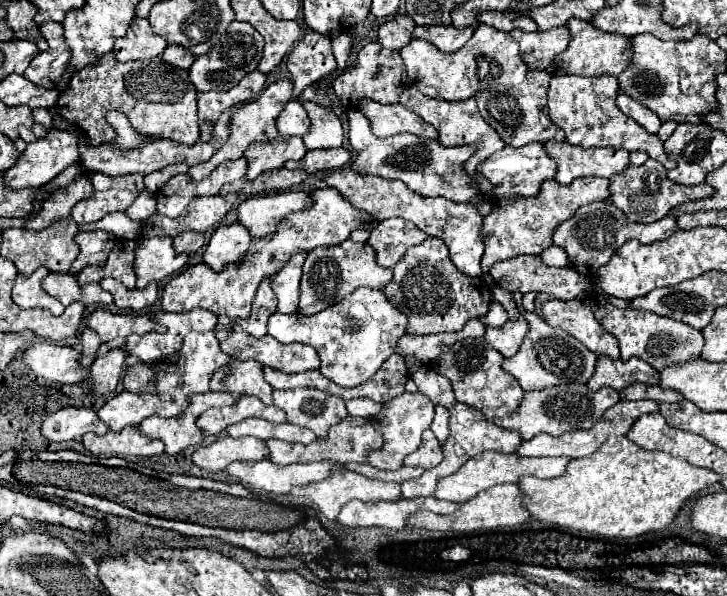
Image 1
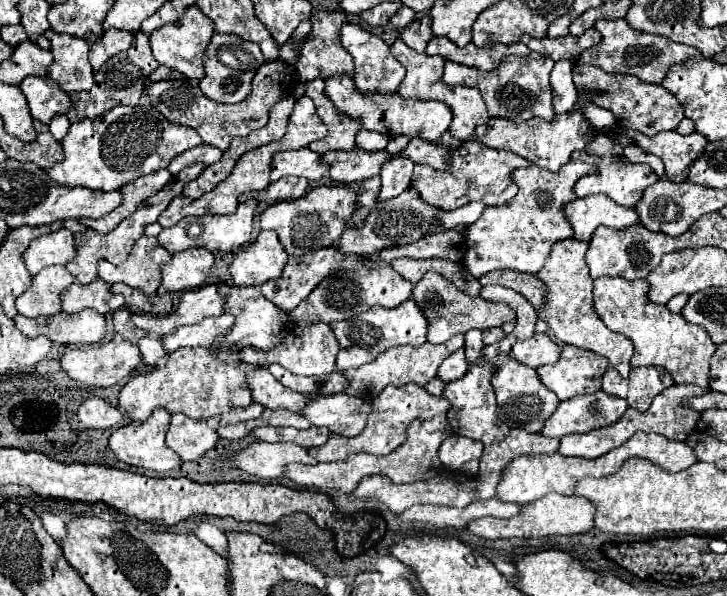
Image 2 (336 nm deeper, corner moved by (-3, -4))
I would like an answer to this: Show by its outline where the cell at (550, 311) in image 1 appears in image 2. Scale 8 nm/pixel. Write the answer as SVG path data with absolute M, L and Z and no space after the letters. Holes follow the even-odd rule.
M563 239L563 241L555 243L545 267L537 273L537 277L543 279L543 283L549 289L547 305L539 313L539 317L547 321L549 329L555 333L555 337L561 343L583 347L583 349L603 355L609 361L609 365L619 371L621 377L627 377L629 369L631 369L629 359L633 355L633 343L625 335L609 331L605 327L605 323L601 321L601 317L595 313L593 279L589 275L587 263L585 263L585 251L587 251L587 243L577 241L577 239Z

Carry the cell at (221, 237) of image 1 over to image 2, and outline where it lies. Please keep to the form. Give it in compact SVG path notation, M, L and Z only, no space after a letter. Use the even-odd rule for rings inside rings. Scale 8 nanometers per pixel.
M261 231L253 243L243 247L231 261L229 271L235 285L263 285L269 279L279 279L287 263L275 231Z

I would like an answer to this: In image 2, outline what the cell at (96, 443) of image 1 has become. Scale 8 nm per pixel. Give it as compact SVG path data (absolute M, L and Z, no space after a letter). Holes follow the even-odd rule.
M155 409L151 413L151 417L143 423L131 423L127 427L117 429L111 437L109 437L109 447L111 451L117 455L119 461L125 461L133 467L143 467L143 469L151 469L151 471L169 471L175 469L181 459L179 455L175 455L167 445L165 445L165 433L169 427L169 419L171 415L163 409Z

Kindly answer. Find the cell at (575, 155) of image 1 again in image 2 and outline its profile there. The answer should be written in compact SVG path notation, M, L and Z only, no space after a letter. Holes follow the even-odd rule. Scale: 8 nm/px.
M597 135L597 139L593 139L583 151L575 151L575 155L571 155L571 161L585 161L595 167L595 173L585 175L575 183L577 197L587 197L593 193L607 193L615 203L633 207L641 199L643 189L657 181L657 175L649 165L635 165L627 161L623 155L623 147L619 147L615 141L611 141L605 135Z

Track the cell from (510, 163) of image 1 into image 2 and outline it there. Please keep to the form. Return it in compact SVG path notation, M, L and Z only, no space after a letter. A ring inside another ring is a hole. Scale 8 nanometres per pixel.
M569 161L555 173L535 165L515 169L511 179L519 187L517 195L503 207L487 207L483 215L469 225L469 235L465 239L465 265L469 273L479 279L493 269L515 269L525 273L541 271L551 247L573 235L571 225L563 215L563 205L575 199L575 181L591 171L593 167L583 161Z

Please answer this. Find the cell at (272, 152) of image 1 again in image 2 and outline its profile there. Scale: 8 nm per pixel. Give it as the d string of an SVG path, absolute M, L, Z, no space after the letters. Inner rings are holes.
M309 147L275 153L271 161L271 181L279 181L281 177L287 177L287 175L319 181L321 177L327 175L327 165L323 165L321 155L311 151Z

